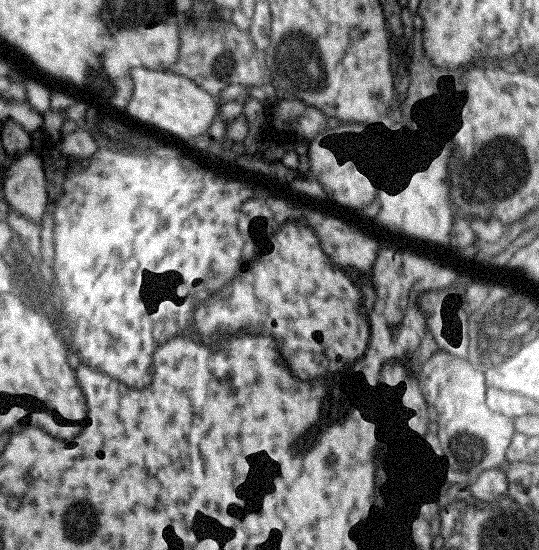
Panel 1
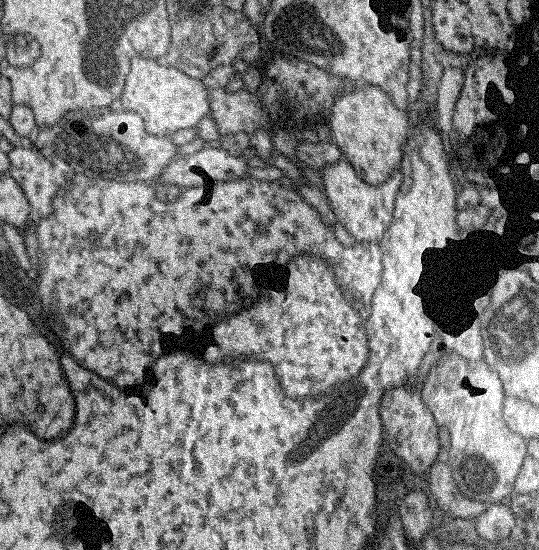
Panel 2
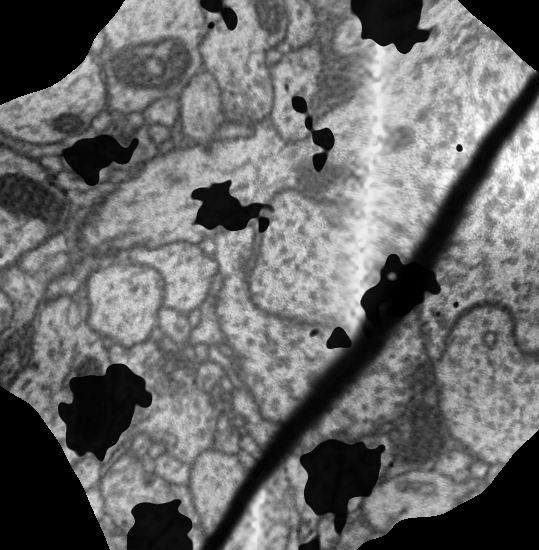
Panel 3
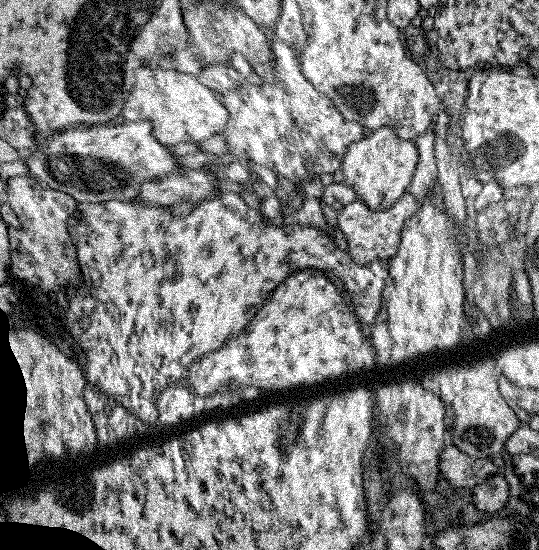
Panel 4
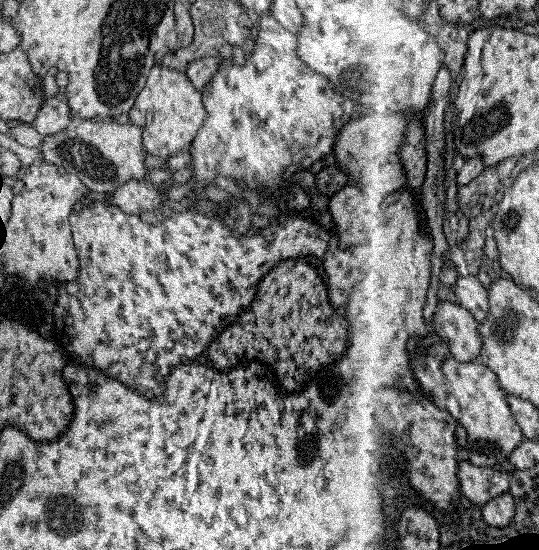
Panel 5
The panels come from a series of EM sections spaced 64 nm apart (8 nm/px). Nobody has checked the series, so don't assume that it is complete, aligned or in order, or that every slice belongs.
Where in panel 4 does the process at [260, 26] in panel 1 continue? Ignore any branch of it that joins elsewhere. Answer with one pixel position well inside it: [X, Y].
[289, 31]

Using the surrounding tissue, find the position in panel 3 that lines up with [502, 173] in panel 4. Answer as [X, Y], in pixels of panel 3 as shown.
[39, 181]

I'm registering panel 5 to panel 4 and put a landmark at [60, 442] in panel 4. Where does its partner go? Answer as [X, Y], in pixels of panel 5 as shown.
[29, 411]

